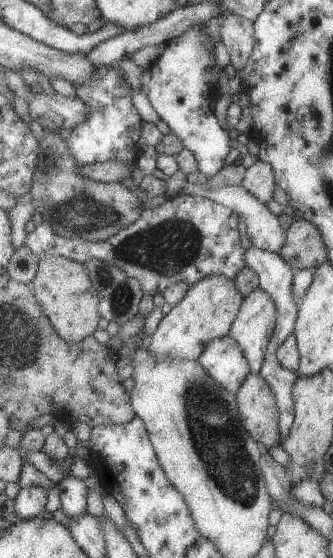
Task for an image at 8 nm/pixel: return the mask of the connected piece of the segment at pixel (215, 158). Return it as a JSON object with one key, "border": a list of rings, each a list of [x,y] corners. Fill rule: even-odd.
{"border":[[[204,24],[195,25],[182,35],[166,41],[161,54],[142,70],[139,92],[145,94],[157,116],[179,138],[183,148],[195,157],[199,172],[209,178],[224,167],[230,137],[213,115],[222,68],[215,61],[215,48],[209,51],[207,43],[213,44],[213,39],[205,33]]]}

